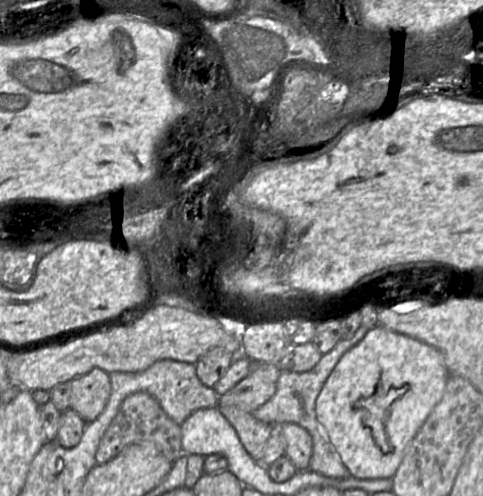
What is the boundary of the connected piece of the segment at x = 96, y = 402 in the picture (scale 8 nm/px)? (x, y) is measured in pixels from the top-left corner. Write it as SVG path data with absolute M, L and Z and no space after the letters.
M94 368L70 382L70 409L90 423L105 409L111 394L111 381L107 372Z

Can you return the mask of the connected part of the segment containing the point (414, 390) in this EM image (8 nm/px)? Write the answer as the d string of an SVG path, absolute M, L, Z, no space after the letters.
M379 325L344 353L323 385L315 410L350 476L393 478L408 445L441 400L449 376L436 349Z

